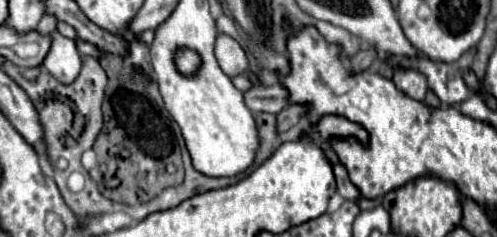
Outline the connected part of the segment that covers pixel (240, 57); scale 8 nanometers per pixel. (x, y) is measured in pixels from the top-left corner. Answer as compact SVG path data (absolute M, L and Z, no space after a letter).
M219 35L215 41L215 57L219 61L219 67L229 75L241 75L247 73L249 61L245 49L229 35Z

